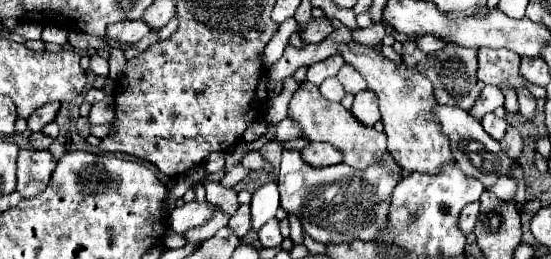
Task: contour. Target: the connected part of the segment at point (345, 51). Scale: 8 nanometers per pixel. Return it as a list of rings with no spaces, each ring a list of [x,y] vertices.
[[[358,42],[338,44],[338,52],[346,64],[354,66],[362,74],[362,78],[368,82],[368,90],[378,94],[380,114],[384,120],[384,134],[388,136],[388,150],[400,168],[410,172],[438,174],[444,164],[454,162],[446,134],[430,116],[430,110],[436,104],[436,100],[428,78],[404,64],[396,66],[374,48],[366,48]]]

